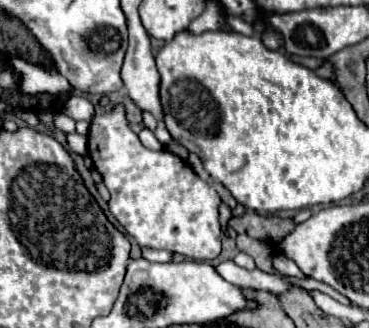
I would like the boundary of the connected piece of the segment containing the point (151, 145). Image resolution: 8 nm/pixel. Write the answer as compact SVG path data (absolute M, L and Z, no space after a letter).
M143 129L143 131L139 133L139 139L141 139L141 143L143 143L147 149L153 149L153 151L161 151L161 149L163 149L163 145L157 141L157 137L153 135L153 131L149 131L149 129Z

